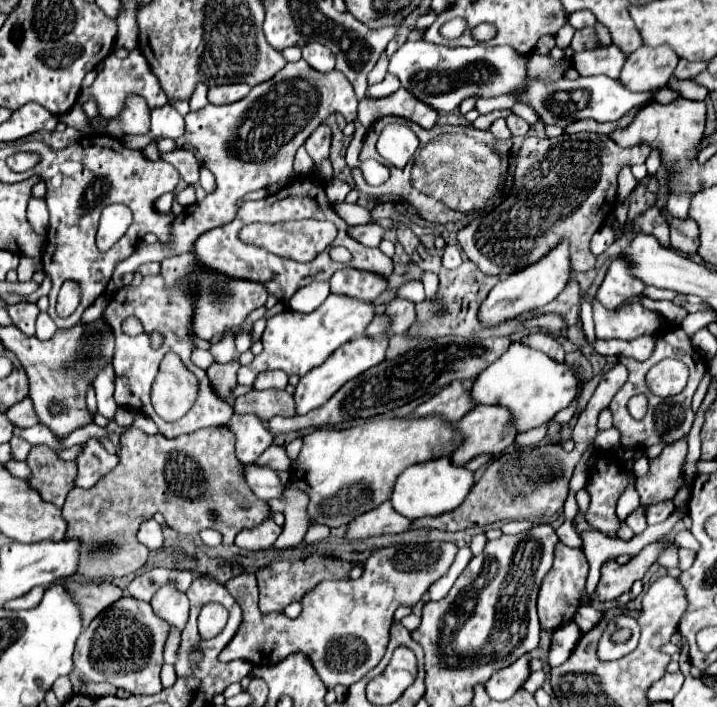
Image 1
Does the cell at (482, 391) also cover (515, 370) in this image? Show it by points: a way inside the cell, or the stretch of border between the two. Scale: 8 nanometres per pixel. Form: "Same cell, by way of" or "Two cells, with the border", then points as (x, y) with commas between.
Same cell, by way of (498, 383)

